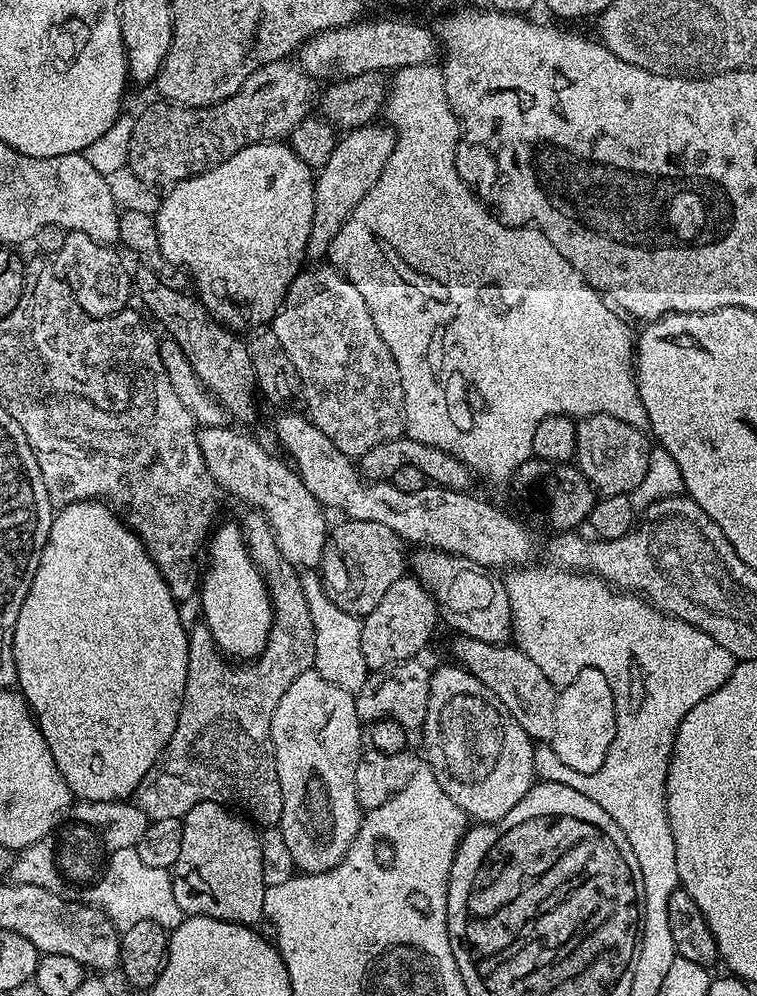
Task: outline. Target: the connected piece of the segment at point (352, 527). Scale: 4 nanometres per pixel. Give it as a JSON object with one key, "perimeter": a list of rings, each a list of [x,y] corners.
{"perimeter":[[[341,519],[341,524],[331,529],[324,559],[320,561],[319,574],[326,594],[342,610],[361,618],[370,614],[382,602],[386,590],[394,586],[406,572],[405,541],[390,526],[369,520]]]}

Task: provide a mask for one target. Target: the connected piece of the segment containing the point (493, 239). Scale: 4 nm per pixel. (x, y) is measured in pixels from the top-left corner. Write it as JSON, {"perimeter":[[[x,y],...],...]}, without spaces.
{"perimeter":[[[435,63],[418,64],[395,69],[391,77],[386,101],[387,123],[396,133],[396,145],[374,186],[358,202],[358,206],[348,216],[348,221],[338,230],[334,242],[328,248],[327,259],[333,268],[343,272],[344,277],[354,282],[358,294],[366,306],[370,306],[370,318],[386,342],[386,350],[394,354],[398,362],[398,374],[402,378],[404,391],[404,432],[412,440],[434,446],[448,452],[454,458],[468,465],[473,473],[485,476],[488,480],[511,481],[520,467],[530,458],[530,445],[534,442],[534,430],[538,422],[547,416],[571,416],[583,418],[596,412],[610,414],[630,426],[644,430],[648,428],[646,406],[638,396],[636,369],[634,367],[634,332],[628,329],[629,321],[601,293],[588,285],[584,275],[558,250],[546,234],[531,226],[503,224],[485,205],[479,196],[469,188],[456,169],[456,147],[460,145],[460,122],[452,112],[446,98],[443,71]]]}

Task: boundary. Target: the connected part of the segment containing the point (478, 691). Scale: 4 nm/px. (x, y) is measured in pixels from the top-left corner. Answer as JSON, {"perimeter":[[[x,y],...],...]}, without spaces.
{"perimeter":[[[447,662],[441,668],[433,667],[430,678],[430,706],[426,706],[426,722],[422,729],[424,748],[428,751],[427,767],[434,770],[442,790],[450,794],[456,807],[463,810],[465,816],[481,824],[496,824],[532,788],[537,779],[534,766],[534,741],[522,730],[518,718],[502,706],[502,702],[474,674],[463,666]]]}

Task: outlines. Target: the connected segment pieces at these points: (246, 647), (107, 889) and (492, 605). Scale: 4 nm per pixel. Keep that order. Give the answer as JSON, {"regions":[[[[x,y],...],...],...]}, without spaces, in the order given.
{"regions":[[[[236,523],[219,528],[220,525],[207,541],[208,569],[205,572],[203,569],[198,584],[198,601],[204,611],[202,620],[225,657],[236,662],[251,662],[264,651],[272,629],[272,594],[264,573],[248,553],[243,527]]],[[[135,848],[112,852],[108,861],[108,872],[100,879],[98,886],[84,886],[81,889],[78,893],[79,899],[95,908],[101,908],[118,930],[147,920],[158,922],[163,928],[171,930],[186,919],[178,902],[174,902],[171,871],[167,868],[146,866],[146,862],[138,858]]],[[[420,548],[411,553],[409,565],[413,575],[435,598],[439,611],[443,614],[447,624],[454,628],[454,632],[472,638],[478,638],[482,642],[491,644],[507,643],[512,636],[512,611],[510,610],[509,594],[504,586],[504,580],[491,569],[482,566],[478,562],[471,562],[465,556],[453,555],[450,552],[436,549]]]]}

